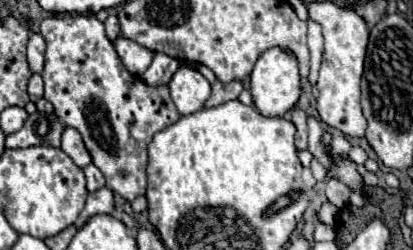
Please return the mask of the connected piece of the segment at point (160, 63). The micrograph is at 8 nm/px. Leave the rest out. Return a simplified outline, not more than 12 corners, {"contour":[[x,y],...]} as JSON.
{"contour":[[155,53],[141,75],[147,85],[167,85],[179,61]]}

